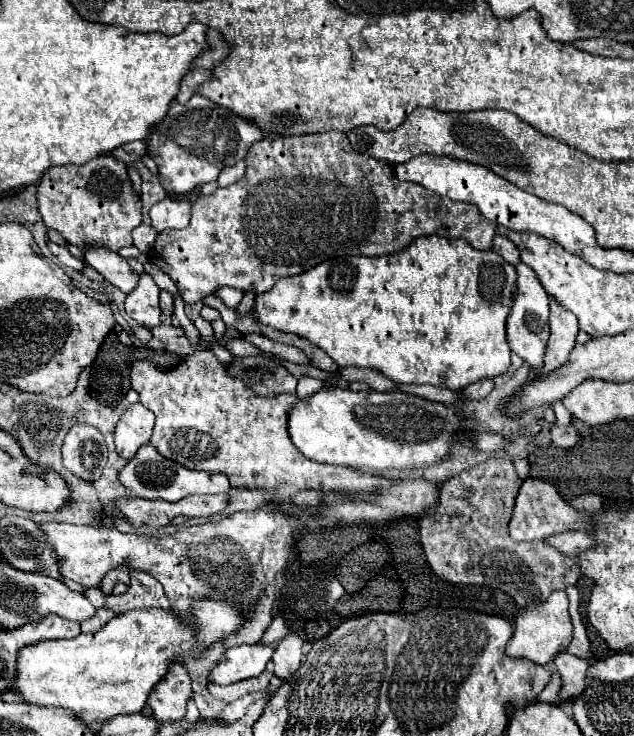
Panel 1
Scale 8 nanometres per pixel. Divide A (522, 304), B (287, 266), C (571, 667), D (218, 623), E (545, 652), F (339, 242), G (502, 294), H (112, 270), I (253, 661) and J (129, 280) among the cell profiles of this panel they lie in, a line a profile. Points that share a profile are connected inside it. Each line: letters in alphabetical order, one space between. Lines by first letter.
A
B F
C
D
E
G
H J
I

